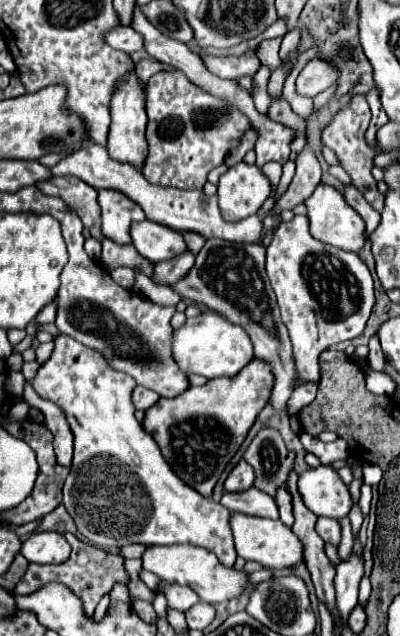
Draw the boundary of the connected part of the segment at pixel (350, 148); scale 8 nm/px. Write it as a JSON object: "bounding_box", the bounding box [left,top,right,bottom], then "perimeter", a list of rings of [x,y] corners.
{"bounding_box":[321,95,383,213],"perimeter":[[[355,95],[355,97],[351,97],[351,101],[349,101],[343,109],[339,109],[339,111],[335,113],[335,117],[325,125],[325,129],[323,129],[323,133],[321,133],[321,141],[323,141],[329,149],[335,151],[335,155],[337,155],[341,167],[349,173],[351,183],[363,193],[363,197],[371,203],[371,207],[381,213],[383,195],[381,195],[379,189],[377,189],[377,181],[373,179],[371,169],[373,169],[373,159],[375,159],[375,155],[379,155],[379,153],[383,153],[383,151],[381,151],[381,145],[379,145],[379,143],[369,145],[367,139],[365,139],[365,131],[367,131],[367,127],[369,127],[369,121],[371,121],[371,111],[369,111],[369,105],[367,105],[367,101],[365,101],[365,95]]]}

